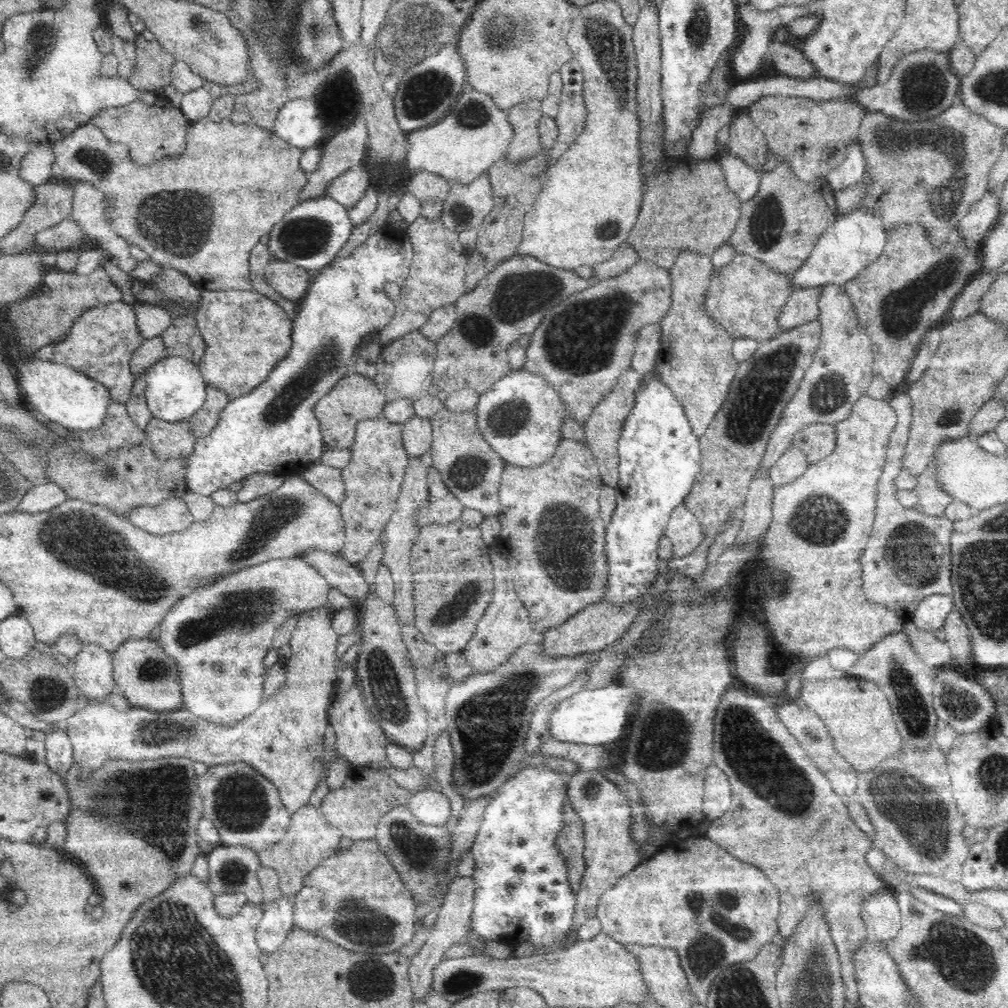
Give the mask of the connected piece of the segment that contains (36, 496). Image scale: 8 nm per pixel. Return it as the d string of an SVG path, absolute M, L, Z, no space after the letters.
M38 482L26 491L16 509L27 513L44 512L62 504L66 499L68 495L58 483Z

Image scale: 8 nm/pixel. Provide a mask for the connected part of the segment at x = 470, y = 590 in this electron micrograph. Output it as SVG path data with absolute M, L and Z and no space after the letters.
M461 520L450 524L432 524L416 537L410 553L414 587L414 627L432 644L440 654L459 652L470 643L478 622L485 614L492 600L494 590L494 575L490 562L490 546L483 539L481 527L470 527Z

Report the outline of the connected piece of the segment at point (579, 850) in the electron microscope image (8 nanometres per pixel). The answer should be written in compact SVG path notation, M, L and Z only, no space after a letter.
M570 801L563 804L563 824L555 845L565 860L568 869L568 880L574 895L578 895L581 890L580 880L586 870L586 861L583 857L585 849L584 821L578 816L578 812L572 809Z

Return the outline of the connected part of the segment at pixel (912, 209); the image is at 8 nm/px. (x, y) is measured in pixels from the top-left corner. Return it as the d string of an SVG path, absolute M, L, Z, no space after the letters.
M956 102L956 104L950 106L950 108L947 108L944 112L941 112L936 118L924 121L904 122L903 120L890 118L881 112L868 112L862 117L859 130L858 143L867 161L867 170L864 174L864 179L866 179L866 183L868 183L869 194L858 210L866 210L866 212L873 213L882 212L882 224L884 224L884 231L886 232L890 229L895 229L896 224L920 222L920 224L924 224L924 226L928 228L934 245L945 243L949 239L948 234L952 234L952 232L957 229L960 220L970 212L972 204L978 202L978 200L986 194L989 175L991 174L992 168L995 168L995 165L1000 159L1000 155L1005 146L1004 138L1007 136L1007 130L1005 128L992 123L992 121L988 121L988 119L984 118L982 115L970 111L962 102Z

